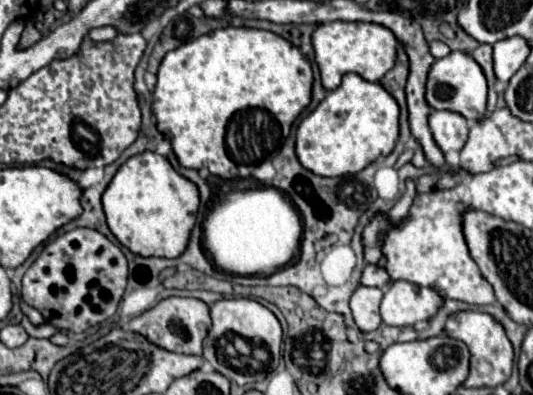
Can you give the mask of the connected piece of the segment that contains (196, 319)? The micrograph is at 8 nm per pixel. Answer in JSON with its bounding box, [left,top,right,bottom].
[128,297,212,355]

